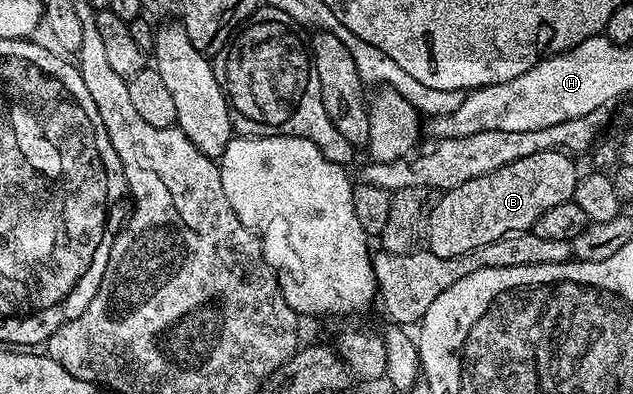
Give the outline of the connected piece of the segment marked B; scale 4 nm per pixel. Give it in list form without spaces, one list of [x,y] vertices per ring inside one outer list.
[[[561,150],[528,154],[528,158],[492,170],[492,174],[445,189],[432,210],[429,252],[440,258],[456,258],[480,246],[488,246],[488,242],[496,242],[496,238],[509,232],[533,229],[536,218],[540,218],[544,210],[573,200],[580,169],[570,160],[573,159]]]

